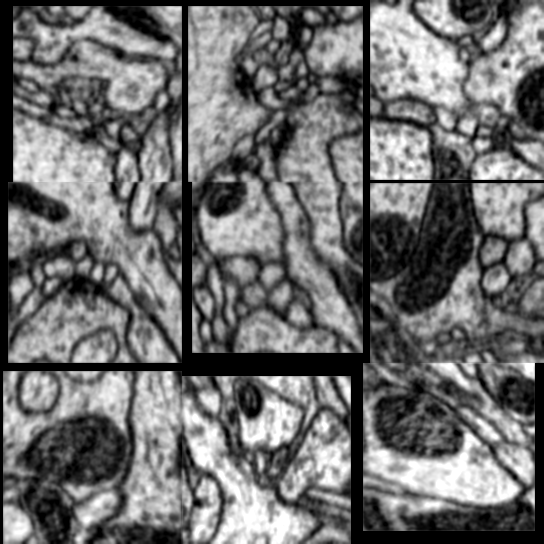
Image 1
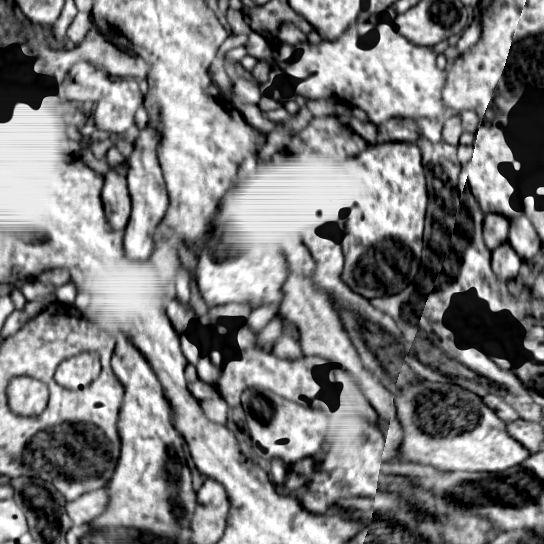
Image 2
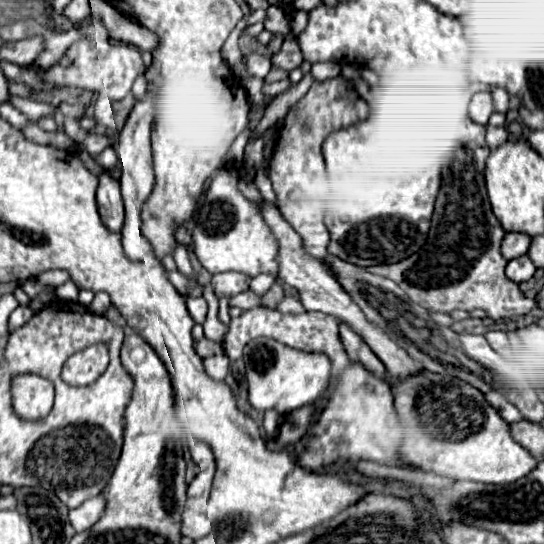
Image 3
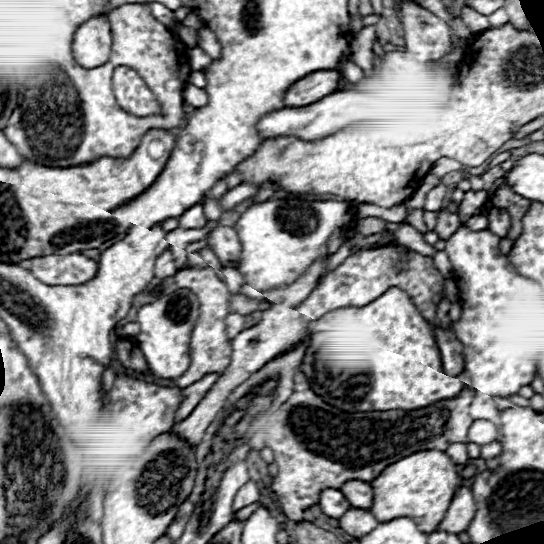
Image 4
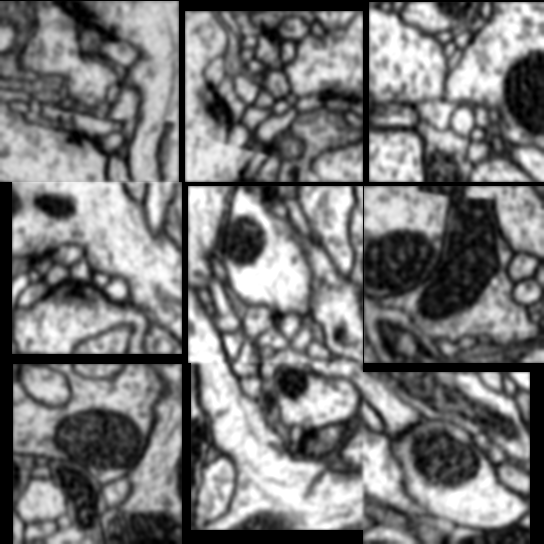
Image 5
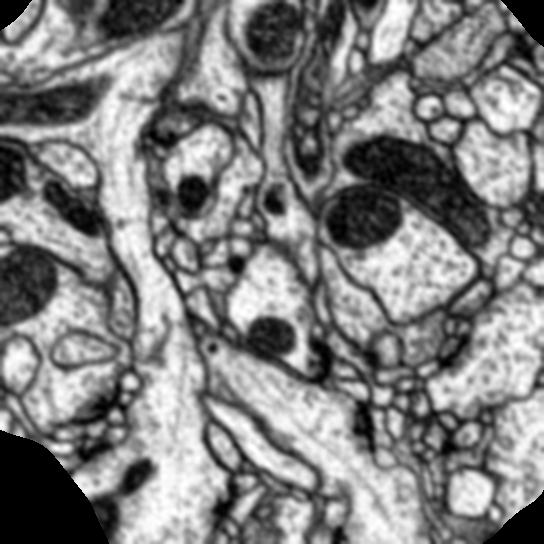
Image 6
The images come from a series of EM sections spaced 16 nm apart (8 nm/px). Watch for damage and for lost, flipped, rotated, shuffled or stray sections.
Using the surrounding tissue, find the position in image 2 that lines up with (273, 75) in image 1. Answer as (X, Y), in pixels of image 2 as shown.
(254, 93)

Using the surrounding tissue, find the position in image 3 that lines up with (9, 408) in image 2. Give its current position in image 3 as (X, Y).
(14, 410)

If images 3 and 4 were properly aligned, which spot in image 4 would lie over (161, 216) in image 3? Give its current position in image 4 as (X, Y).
(285, 159)

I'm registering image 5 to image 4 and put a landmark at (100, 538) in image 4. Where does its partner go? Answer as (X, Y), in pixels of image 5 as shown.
(468, 529)

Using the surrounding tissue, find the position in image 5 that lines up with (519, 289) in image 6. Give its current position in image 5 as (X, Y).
(431, 90)

